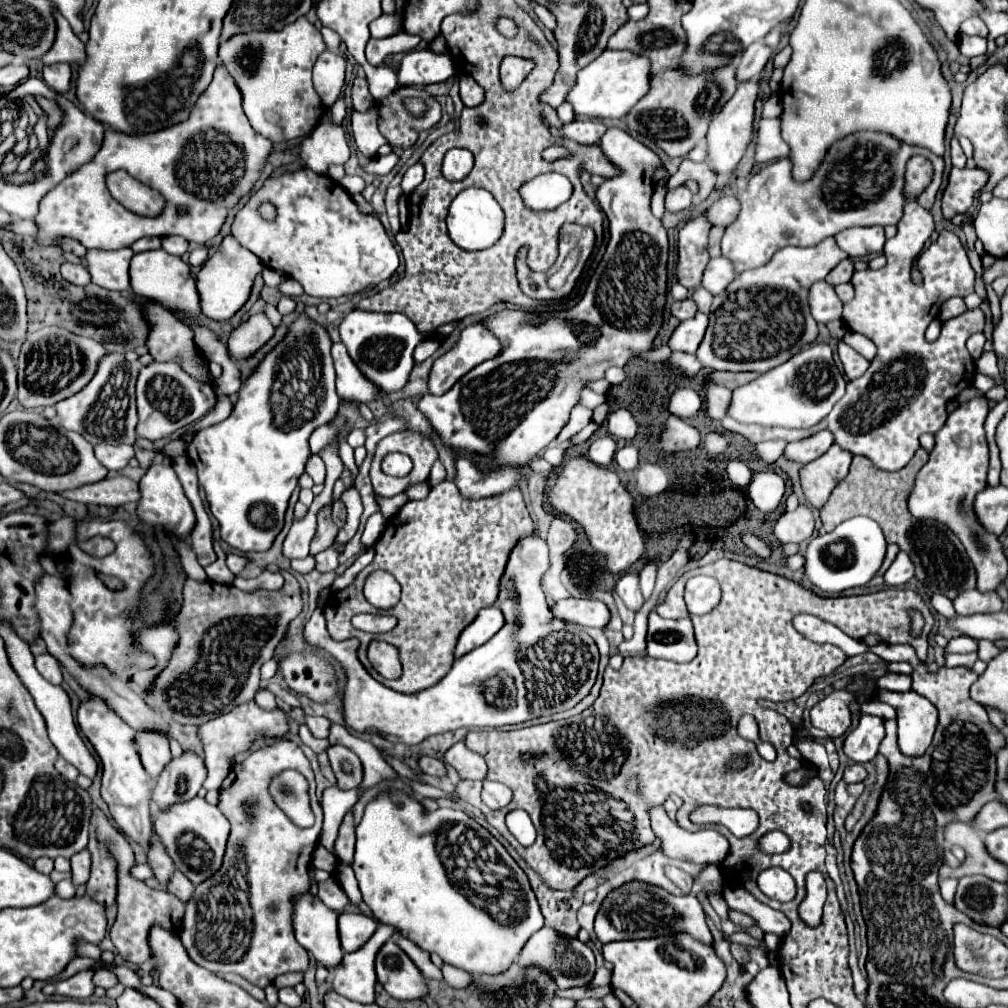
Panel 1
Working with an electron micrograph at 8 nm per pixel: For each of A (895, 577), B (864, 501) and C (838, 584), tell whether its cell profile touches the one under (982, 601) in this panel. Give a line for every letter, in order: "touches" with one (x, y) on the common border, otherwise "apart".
A: apart
B: touches (963, 590)
C: apart

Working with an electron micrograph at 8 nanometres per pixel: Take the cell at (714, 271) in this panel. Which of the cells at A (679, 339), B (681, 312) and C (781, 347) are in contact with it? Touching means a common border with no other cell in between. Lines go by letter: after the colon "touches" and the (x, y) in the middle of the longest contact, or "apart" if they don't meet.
A: apart
B: apart
C: touches (727, 286)

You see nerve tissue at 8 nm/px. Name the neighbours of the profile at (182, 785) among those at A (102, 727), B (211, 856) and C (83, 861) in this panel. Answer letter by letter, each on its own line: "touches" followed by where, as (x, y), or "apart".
A: touches (151, 793)
B: touches (173, 802)
C: apart

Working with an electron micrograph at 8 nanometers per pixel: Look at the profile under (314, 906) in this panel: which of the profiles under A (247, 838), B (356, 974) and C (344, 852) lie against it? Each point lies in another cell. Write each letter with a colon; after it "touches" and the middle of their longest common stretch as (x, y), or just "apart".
A: touches (293, 925)
B: touches (340, 965)
C: apart

